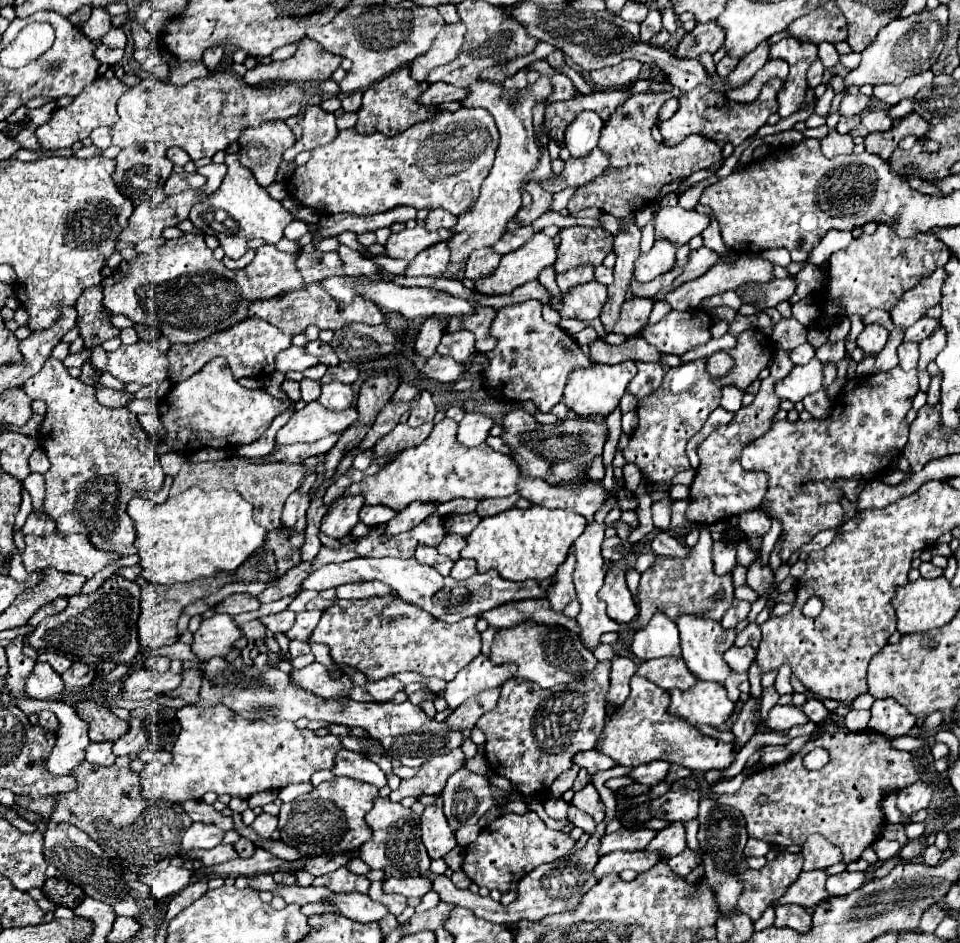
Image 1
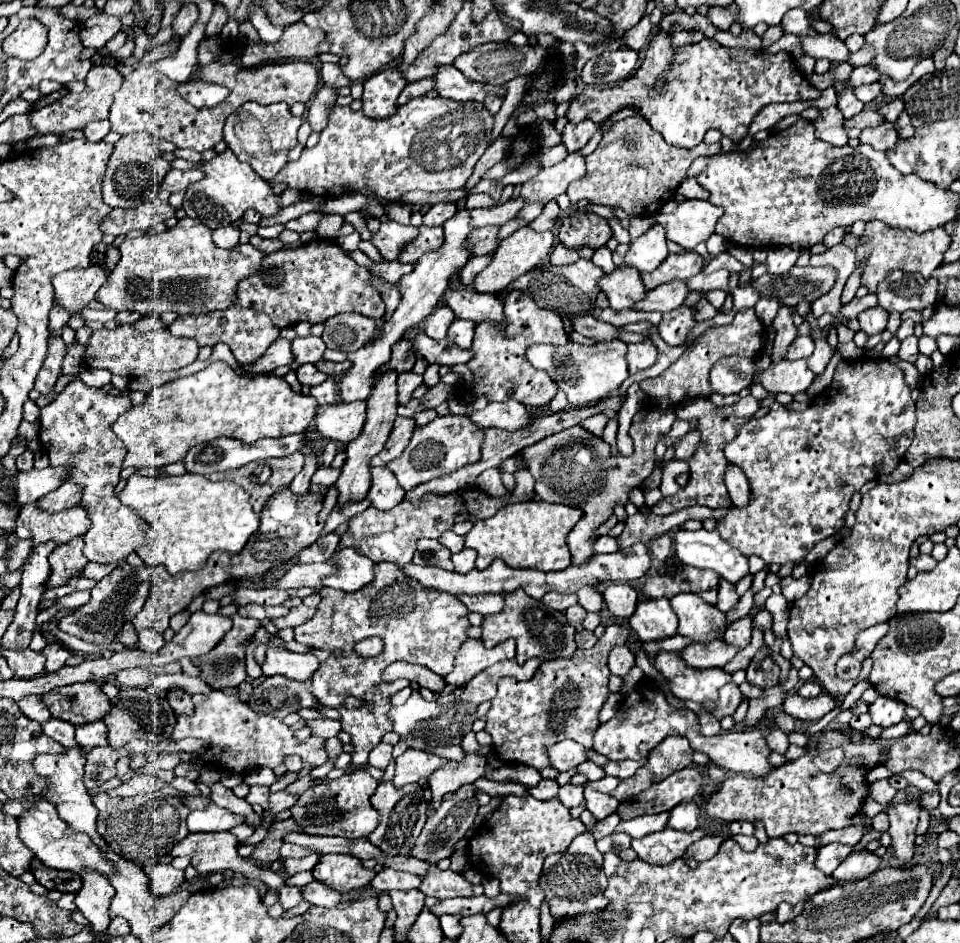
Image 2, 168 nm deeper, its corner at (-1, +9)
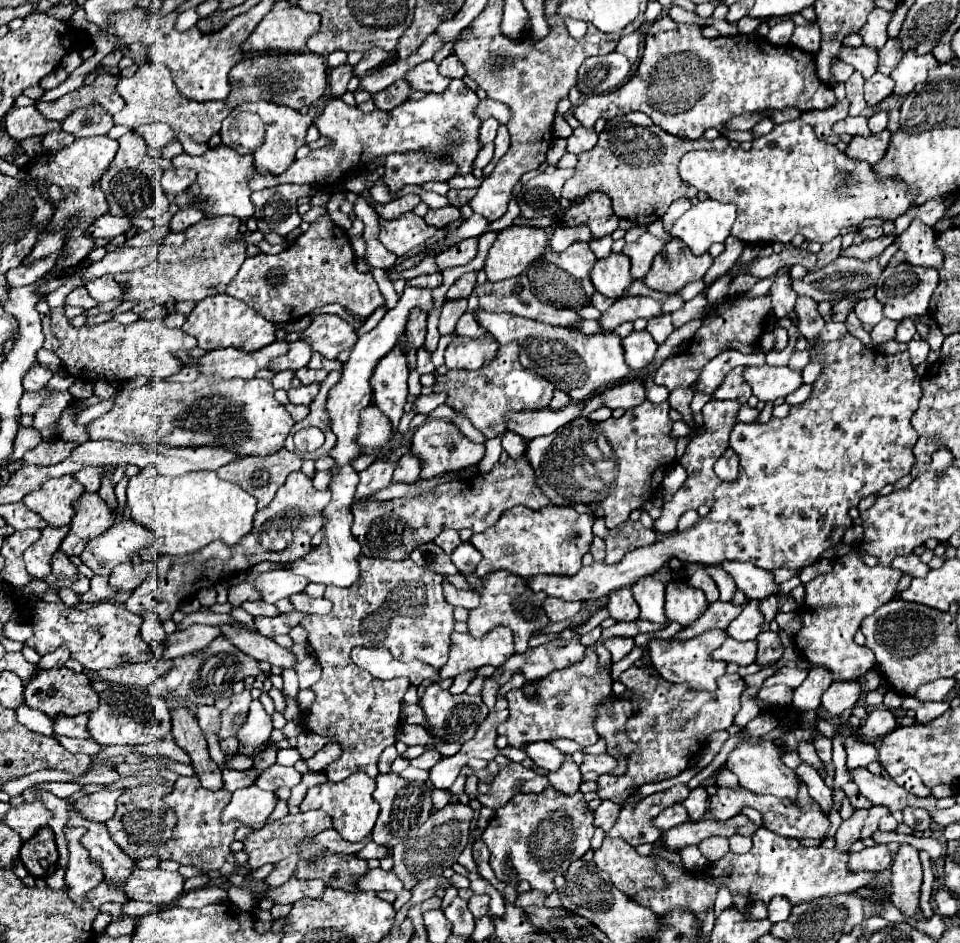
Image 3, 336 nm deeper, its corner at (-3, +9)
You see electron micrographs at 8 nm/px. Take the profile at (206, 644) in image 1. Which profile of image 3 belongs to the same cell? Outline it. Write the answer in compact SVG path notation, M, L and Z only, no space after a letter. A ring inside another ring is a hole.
M190 625L184 631L176 631L176 633L168 635L162 659L168 661L168 659L182 657L182 655L190 655L194 651L202 651L218 635L220 635L220 629L214 625Z

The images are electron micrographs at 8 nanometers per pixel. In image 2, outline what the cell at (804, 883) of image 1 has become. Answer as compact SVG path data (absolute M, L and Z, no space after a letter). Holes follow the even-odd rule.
M832 843L832 845L824 845L818 849L818 859L816 859L816 867L830 875L854 849L848 845L840 845L840 843Z

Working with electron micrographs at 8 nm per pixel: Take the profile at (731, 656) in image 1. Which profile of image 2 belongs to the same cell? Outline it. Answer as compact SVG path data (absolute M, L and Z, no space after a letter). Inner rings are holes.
M746 615L738 621L734 621L726 633L724 633L724 641L732 647L744 649L750 643L750 633L752 633L752 615Z

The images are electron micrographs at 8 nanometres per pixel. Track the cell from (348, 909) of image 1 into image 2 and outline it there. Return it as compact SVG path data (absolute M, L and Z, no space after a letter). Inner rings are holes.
M312 881L304 887L300 887L302 897L310 903L310 905L318 905L318 907L334 907L340 903L340 893L328 889L328 885L320 883L320 881Z

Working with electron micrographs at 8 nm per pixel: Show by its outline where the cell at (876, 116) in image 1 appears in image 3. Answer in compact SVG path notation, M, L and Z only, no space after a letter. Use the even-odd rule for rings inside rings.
M858 115L858 117L846 117L846 119L838 121L834 125L834 133L838 133L838 135L850 133L850 135L864 135L864 137L872 135L872 131L868 127L868 119L862 117L862 115Z

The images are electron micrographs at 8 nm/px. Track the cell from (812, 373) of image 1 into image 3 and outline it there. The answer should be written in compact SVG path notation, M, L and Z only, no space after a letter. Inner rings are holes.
M750 367L744 369L744 379L760 401L774 401L778 397L786 397L800 385L804 385L802 373L790 367Z

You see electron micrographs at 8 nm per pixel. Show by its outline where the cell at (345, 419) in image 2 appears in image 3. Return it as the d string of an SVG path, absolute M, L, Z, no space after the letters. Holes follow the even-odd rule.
M376 405L364 407L360 411L360 433L356 437L356 443L366 449L378 449L390 439L390 419Z

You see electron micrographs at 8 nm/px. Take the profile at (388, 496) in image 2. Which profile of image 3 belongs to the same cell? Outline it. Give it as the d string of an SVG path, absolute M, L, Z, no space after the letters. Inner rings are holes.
M406 453L394 469L392 483L414 483L414 481L418 481L418 469L420 469L418 459L414 459L412 453Z

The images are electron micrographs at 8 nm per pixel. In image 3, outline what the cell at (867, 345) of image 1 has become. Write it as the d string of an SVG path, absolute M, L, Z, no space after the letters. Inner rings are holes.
M870 297L870 299L862 299L856 307L854 307L854 313L858 315L858 319L864 323L864 325L876 325L884 319L882 315L882 303L876 299L876 297Z

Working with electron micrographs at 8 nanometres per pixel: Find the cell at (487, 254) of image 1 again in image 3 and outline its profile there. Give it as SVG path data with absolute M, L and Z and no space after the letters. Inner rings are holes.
M470 271L470 273L464 273L460 279L456 279L456 283L448 289L448 299L466 299L470 297L474 285L476 285L476 275L478 271Z

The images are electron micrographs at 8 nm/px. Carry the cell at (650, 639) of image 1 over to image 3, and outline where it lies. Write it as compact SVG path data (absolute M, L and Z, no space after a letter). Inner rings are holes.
M644 577L632 587L634 599L640 605L640 619L664 625L664 585L652 577Z

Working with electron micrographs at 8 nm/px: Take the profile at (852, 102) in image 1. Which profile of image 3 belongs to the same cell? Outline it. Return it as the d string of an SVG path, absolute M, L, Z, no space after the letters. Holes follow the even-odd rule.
M874 73L866 83L864 83L864 99L870 107L880 103L884 97L892 95L894 81L882 73Z

